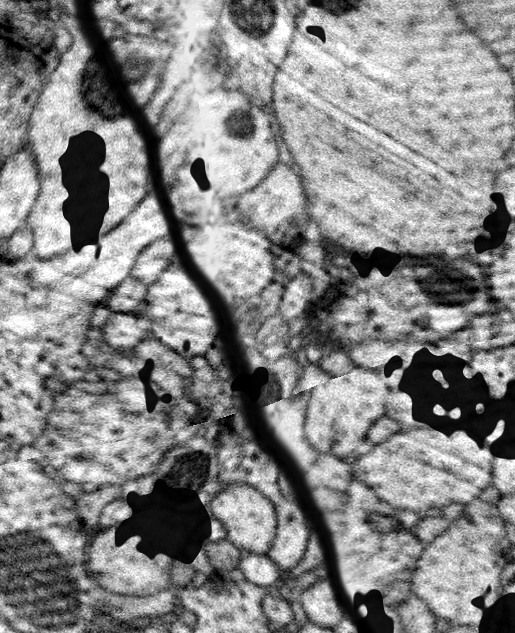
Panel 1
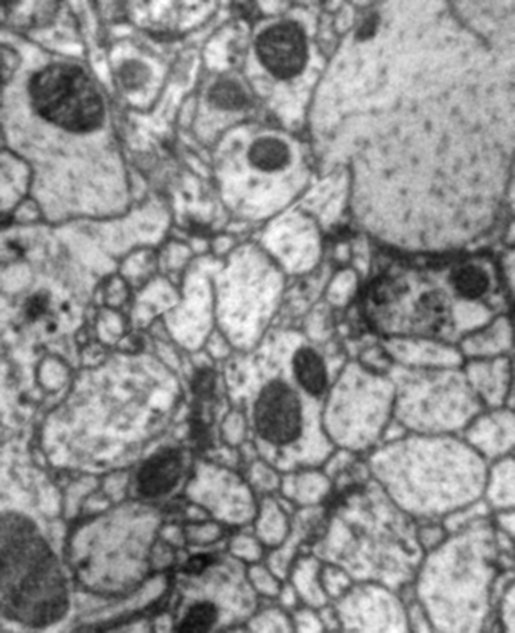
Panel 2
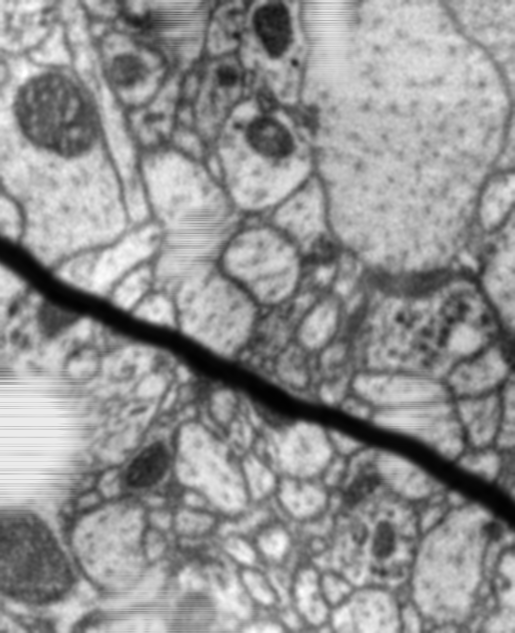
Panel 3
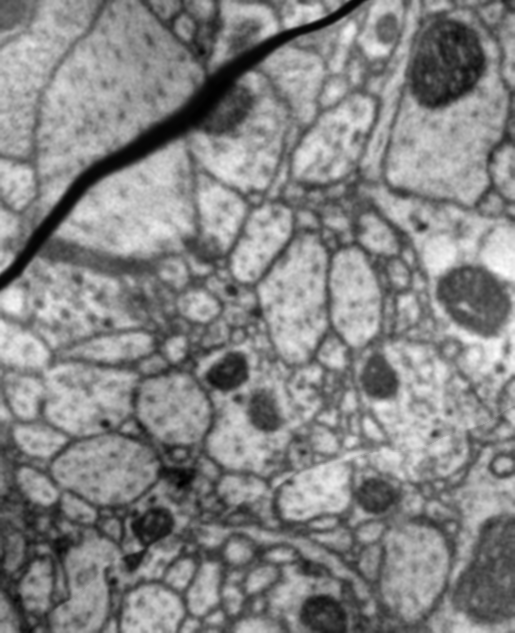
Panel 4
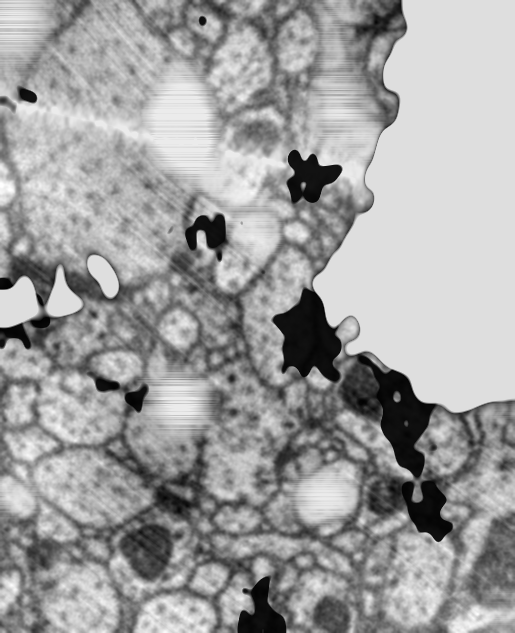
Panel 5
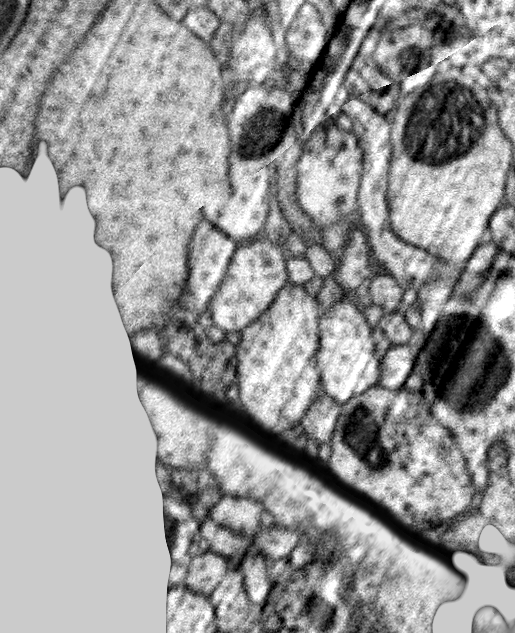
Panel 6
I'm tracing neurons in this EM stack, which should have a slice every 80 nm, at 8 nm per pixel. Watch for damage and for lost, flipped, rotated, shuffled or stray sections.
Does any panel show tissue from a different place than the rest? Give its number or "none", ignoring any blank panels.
none

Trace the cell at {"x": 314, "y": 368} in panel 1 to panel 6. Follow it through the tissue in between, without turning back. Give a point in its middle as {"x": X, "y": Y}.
{"x": 170, "y": 415}

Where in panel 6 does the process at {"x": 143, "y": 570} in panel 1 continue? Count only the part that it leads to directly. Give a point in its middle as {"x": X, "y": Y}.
{"x": 420, "y": 595}

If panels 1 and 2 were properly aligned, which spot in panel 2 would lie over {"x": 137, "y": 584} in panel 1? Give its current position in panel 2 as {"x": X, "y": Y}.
{"x": 121, "y": 572}

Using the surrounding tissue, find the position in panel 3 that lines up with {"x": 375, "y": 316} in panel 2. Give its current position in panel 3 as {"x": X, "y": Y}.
{"x": 358, "y": 351}

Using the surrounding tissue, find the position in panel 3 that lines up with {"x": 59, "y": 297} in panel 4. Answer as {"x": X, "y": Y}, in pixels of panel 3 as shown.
{"x": 422, "y": 336}

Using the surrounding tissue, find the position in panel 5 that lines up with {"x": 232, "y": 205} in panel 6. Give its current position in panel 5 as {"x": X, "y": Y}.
{"x": 233, "y": 181}

